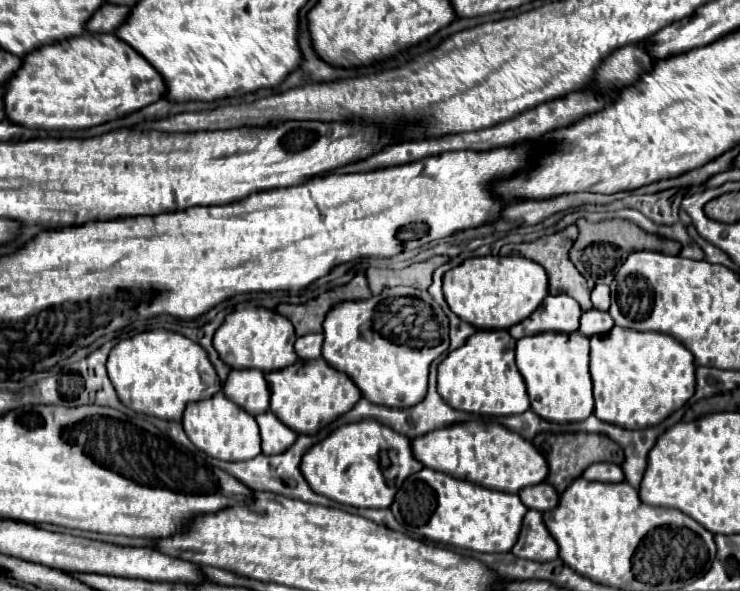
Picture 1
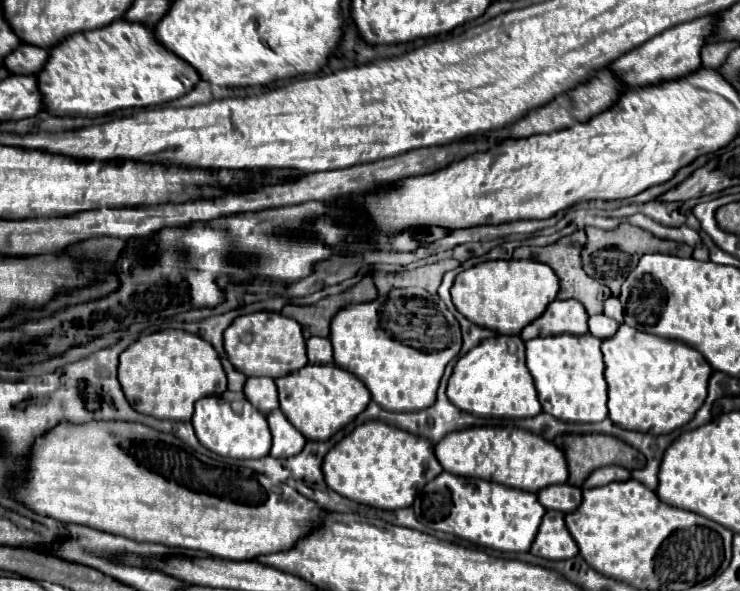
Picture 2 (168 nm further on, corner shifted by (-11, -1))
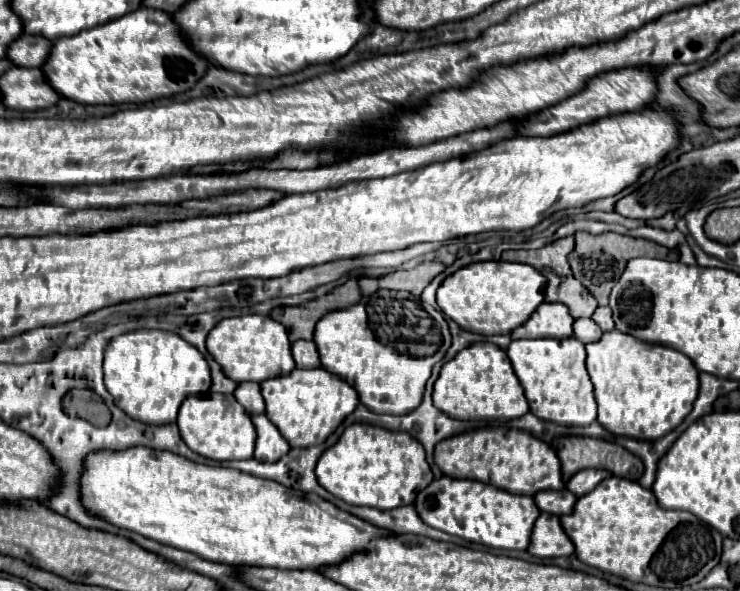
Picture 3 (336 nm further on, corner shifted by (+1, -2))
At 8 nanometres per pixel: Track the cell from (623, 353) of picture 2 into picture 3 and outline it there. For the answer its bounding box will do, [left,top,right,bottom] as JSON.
[586,329,698,441]

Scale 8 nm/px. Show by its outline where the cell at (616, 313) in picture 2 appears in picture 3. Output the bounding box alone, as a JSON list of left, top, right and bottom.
[592,307,614,331]

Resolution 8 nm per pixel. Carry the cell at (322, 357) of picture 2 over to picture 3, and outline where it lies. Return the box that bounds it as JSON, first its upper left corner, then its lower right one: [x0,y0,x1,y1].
[292,341,320,369]

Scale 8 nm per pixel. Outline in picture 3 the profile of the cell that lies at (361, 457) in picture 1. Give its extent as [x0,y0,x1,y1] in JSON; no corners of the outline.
[316,423,434,511]

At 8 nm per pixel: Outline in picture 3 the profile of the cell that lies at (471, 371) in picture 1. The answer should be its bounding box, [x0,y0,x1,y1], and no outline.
[432,343,528,421]

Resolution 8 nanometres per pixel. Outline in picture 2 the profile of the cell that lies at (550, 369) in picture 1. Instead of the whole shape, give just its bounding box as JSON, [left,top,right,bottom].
[524,334,606,422]

